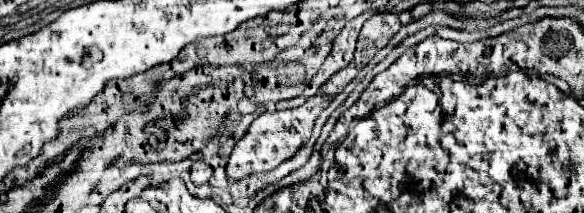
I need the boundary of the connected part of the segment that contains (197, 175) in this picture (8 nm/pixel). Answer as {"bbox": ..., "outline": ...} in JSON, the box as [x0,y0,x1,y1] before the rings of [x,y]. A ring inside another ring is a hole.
{"bbox":[190,161,212,185],"outline":[[[194,161],[190,175],[192,175],[192,181],[194,181],[196,185],[204,185],[204,183],[208,183],[208,179],[212,177],[212,167],[206,165],[204,161]]]}

